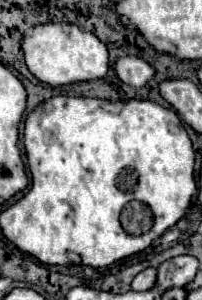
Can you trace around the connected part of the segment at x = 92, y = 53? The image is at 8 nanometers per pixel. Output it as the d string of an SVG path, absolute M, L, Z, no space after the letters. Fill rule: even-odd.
M72 23L36 25L28 35L22 35L22 53L30 73L52 87L100 79L108 73L110 67L106 45L92 31L84 31Z

